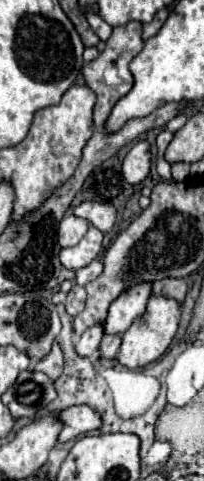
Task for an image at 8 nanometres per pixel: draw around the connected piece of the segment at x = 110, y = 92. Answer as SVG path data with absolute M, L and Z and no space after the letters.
M127 22L125 26L113 28L113 34L107 40L107 48L93 62L83 66L83 76L85 76L87 86L97 94L97 104L93 110L95 126L103 126L115 102L133 88L133 76L129 72L129 62L141 52L141 48L143 48L141 22Z

